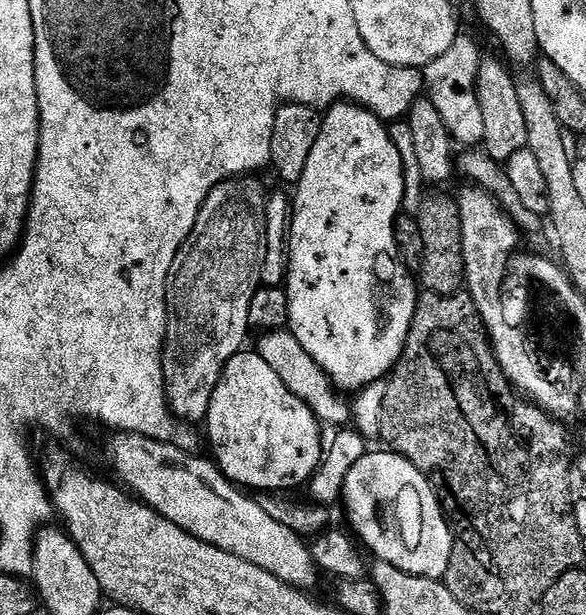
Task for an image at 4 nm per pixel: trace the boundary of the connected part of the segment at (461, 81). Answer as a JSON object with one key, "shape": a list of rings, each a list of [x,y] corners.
{"shape":[[[465,35],[458,36],[457,41],[447,52],[431,64],[424,66],[423,81],[430,94],[436,95],[437,104],[444,123],[456,144],[476,148],[485,139],[483,111],[480,110],[477,93],[479,67],[483,60],[478,45]]]}

